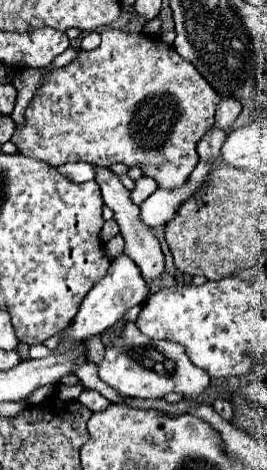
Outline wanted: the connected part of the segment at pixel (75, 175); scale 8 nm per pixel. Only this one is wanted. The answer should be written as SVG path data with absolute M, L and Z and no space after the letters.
M75 162L75 164L63 164L57 168L63 176L67 176L73 182L89 182L95 180L95 166L87 162Z

